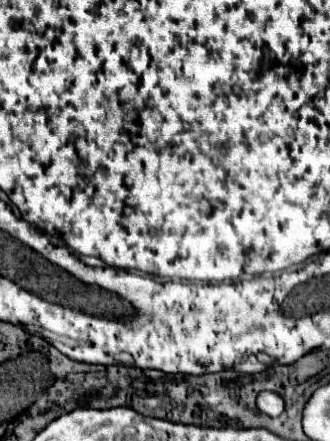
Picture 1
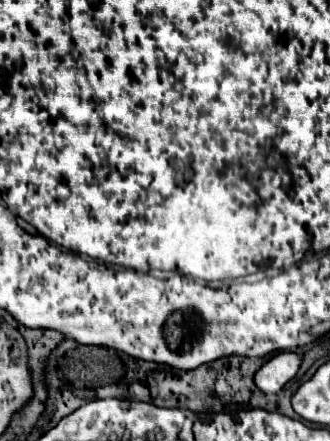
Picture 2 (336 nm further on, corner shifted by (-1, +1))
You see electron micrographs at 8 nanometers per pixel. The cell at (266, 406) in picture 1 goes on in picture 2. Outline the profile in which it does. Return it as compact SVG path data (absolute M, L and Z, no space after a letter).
M276 354L272 360L268 360L258 372L256 372L256 386L264 394L278 394L288 380L292 380L298 372L300 356L298 354Z

